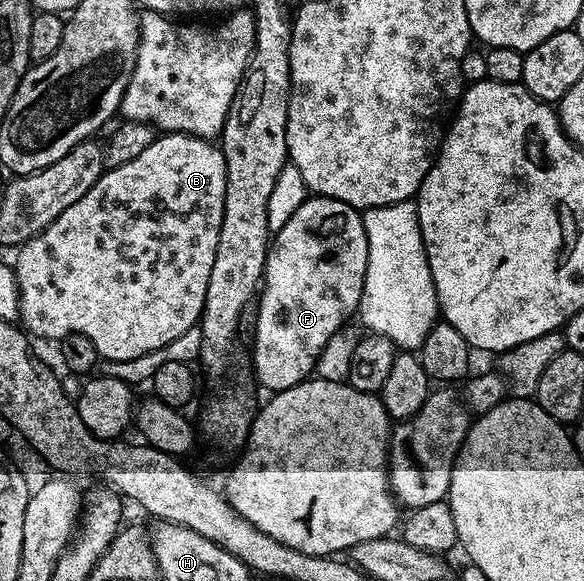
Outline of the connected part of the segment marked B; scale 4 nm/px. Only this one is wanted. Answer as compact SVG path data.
M167 132L158 135L137 155L132 162L123 162L123 166L115 166L101 173L101 177L51 226L47 226L38 236L16 249L17 293L19 294L20 323L30 337L38 336L41 340L64 341L71 334L83 334L91 338L98 357L109 360L137 360L140 356L149 356L152 352L160 353L175 338L187 334L187 330L198 327L203 310L203 302L207 298L207 282L211 279L211 266L215 262L215 246L219 246L219 226L223 222L225 209L225 159L220 147L213 140L204 140L202 136L191 136L187 132Z

